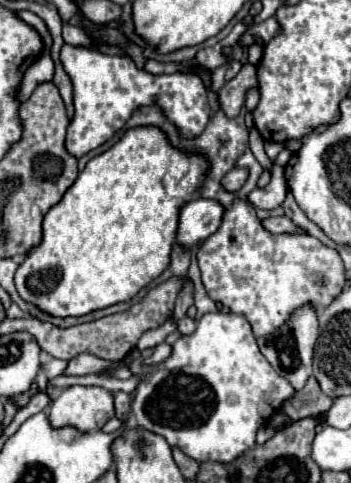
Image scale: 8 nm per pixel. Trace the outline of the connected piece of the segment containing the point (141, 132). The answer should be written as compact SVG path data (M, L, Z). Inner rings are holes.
M158 127L128 129L118 143L114 143L108 151L92 157L86 163L84 171L78 175L74 185L64 193L62 201L46 213L46 217L42 221L42 241L26 253L24 263L16 271L16 289L18 289L20 297L54 317L80 317L80 315L88 315L96 309L104 309L104 307L110 307L116 303L130 301L142 287L146 287L152 279L156 279L168 267L170 251L172 251L172 245L176 239L176 223L178 223L180 207L196 195L196 187L200 187L200 179L204 179L204 159L192 159L192 155L184 155L178 149L174 149Z

